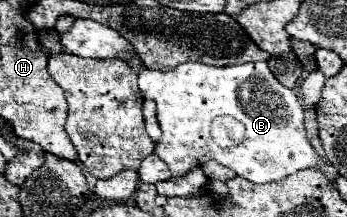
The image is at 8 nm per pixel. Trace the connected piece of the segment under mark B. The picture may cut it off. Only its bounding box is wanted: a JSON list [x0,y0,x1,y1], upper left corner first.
[139,61,319,183]

